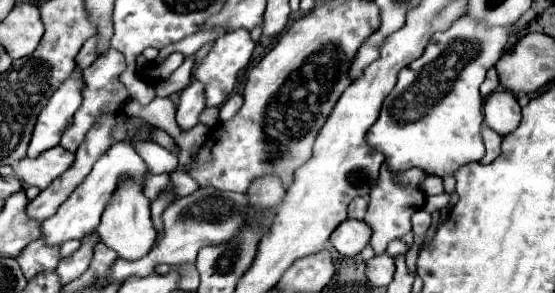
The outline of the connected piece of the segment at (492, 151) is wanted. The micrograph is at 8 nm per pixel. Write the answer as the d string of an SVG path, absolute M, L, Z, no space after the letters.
M488 126L482 130L482 138L484 138L484 144L486 144L486 156L480 160L482 164L490 164L492 160L498 158L500 154L500 142L502 142L502 136L496 134L494 130L490 130Z

